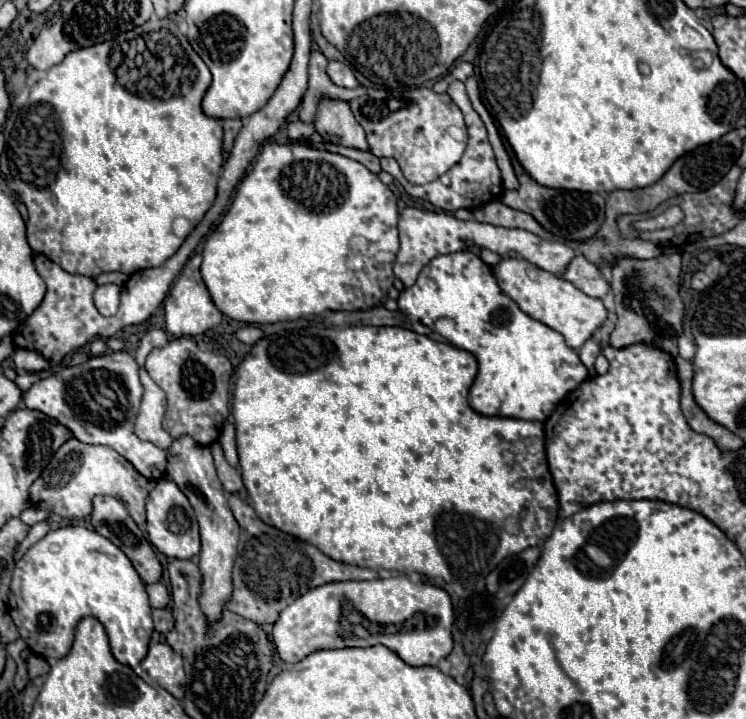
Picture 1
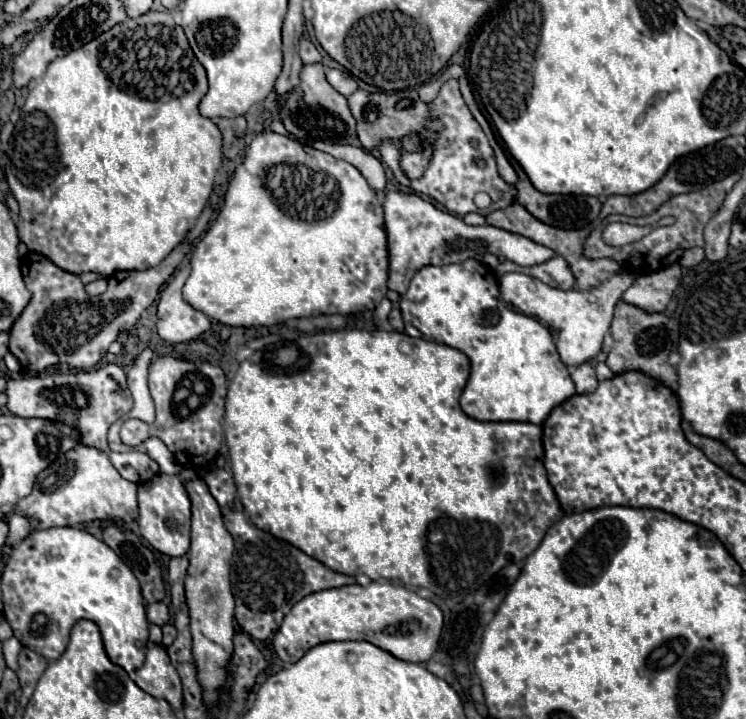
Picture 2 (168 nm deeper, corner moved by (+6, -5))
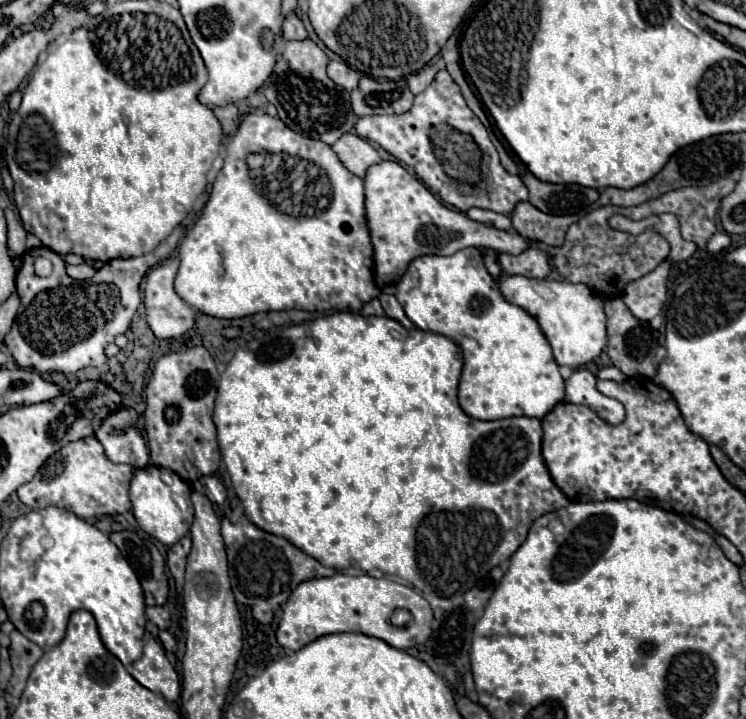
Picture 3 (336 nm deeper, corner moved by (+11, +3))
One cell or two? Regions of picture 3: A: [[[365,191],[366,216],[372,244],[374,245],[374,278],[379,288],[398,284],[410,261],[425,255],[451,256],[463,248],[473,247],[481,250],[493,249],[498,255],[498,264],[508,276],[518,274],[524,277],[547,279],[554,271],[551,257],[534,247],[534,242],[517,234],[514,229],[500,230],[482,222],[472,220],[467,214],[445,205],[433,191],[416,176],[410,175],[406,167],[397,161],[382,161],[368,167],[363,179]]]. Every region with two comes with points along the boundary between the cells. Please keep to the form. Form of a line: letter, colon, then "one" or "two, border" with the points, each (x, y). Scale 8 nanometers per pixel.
A: two, border (533, 246), (516, 255), (504, 252), (499, 253)

